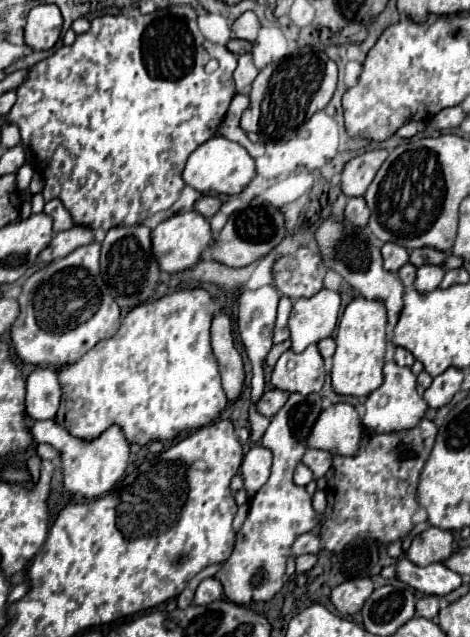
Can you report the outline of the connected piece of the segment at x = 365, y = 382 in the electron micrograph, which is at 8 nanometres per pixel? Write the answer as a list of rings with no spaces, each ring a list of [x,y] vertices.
[[[354,298],[338,324],[334,366],[330,373],[332,388],[344,396],[368,396],[374,392],[382,384],[386,347],[386,308],[382,300]]]

